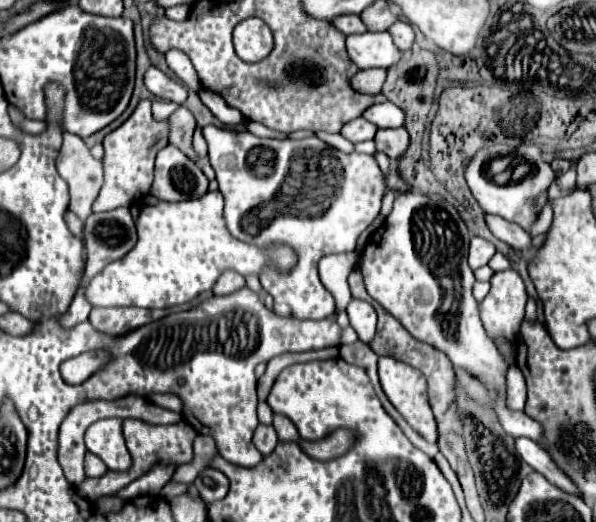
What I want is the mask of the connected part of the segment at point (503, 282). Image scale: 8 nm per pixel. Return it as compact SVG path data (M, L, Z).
M516 269L498 271L490 279L492 289L480 303L480 319L494 339L498 335L514 341L526 307L526 287Z

